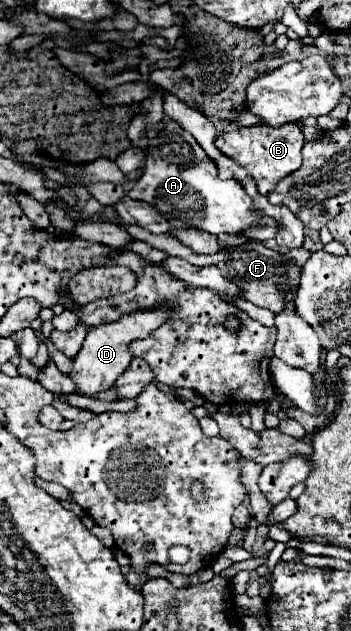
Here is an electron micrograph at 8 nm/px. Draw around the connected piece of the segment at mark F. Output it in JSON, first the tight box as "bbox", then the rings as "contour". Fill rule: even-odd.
{"bbox":[102,207,300,313],"contour":[[[106,207],[106,211],[104,211],[102,215],[104,215],[110,223],[116,223],[116,225],[124,227],[124,229],[130,233],[132,239],[144,241],[144,243],[148,243],[148,245],[164,251],[166,255],[182,257],[182,259],[186,259],[188,263],[194,263],[194,265],[200,265],[200,267],[204,267],[204,265],[216,265],[228,281],[236,281],[236,285],[238,285],[238,289],[242,289],[242,297],[244,297],[246,301],[252,301],[254,305],[266,307],[266,309],[270,309],[270,311],[274,311],[274,313],[278,313],[278,311],[284,307],[284,293],[280,291],[280,285],[278,285],[280,279],[282,279],[284,275],[288,275],[294,285],[300,281],[300,269],[298,269],[292,261],[288,261],[286,257],[282,257],[280,253],[264,247],[262,243],[244,243],[244,245],[238,245],[238,247],[222,249],[222,251],[212,253],[212,255],[202,255],[202,253],[194,253],[192,249],[186,249],[186,245],[182,245],[176,237],[146,233],[146,229],[142,229],[142,227],[138,227],[138,225],[124,223],[124,221],[116,215],[114,207]]]}

